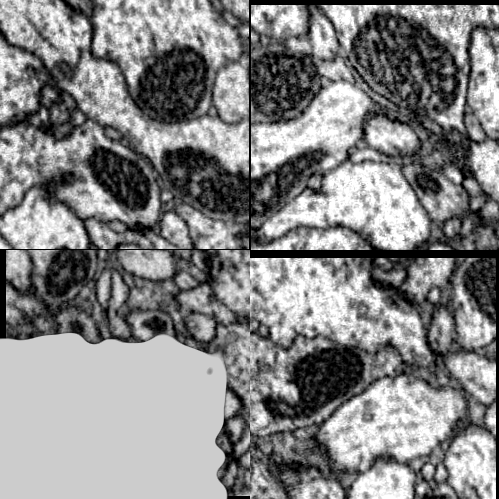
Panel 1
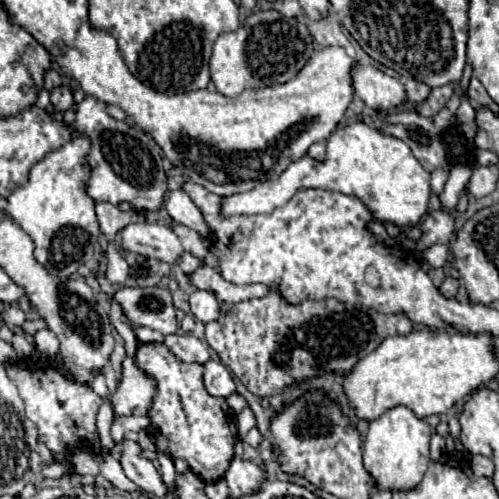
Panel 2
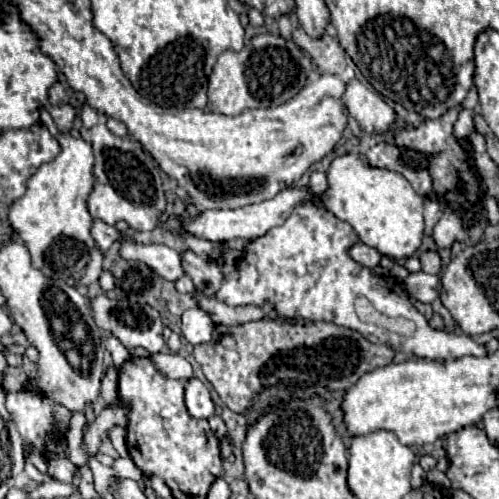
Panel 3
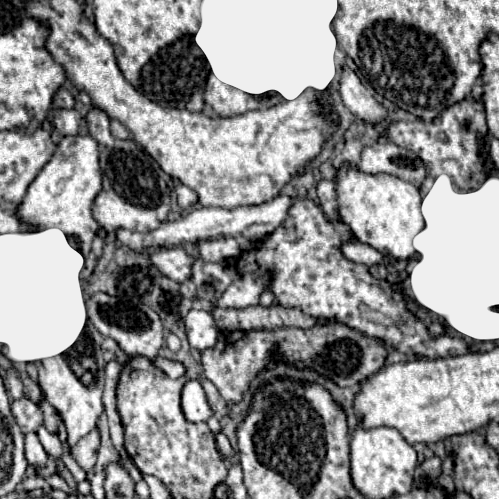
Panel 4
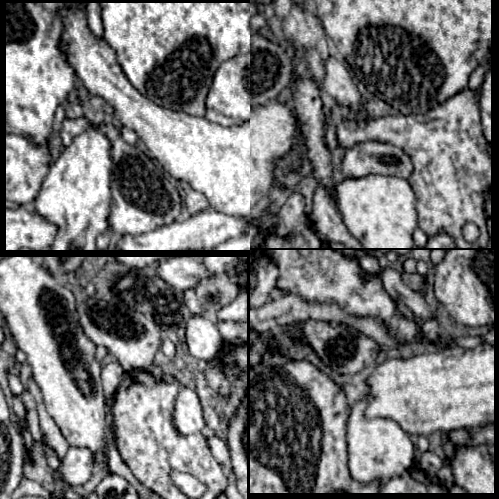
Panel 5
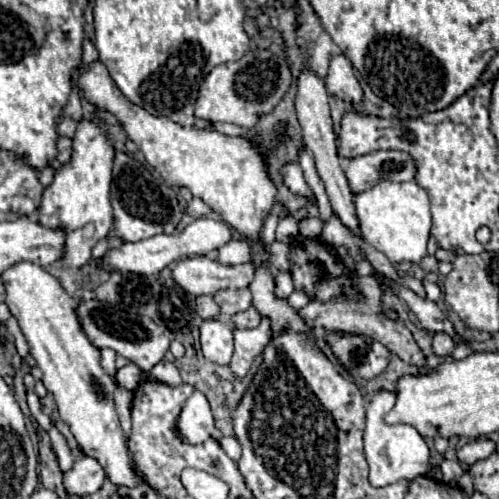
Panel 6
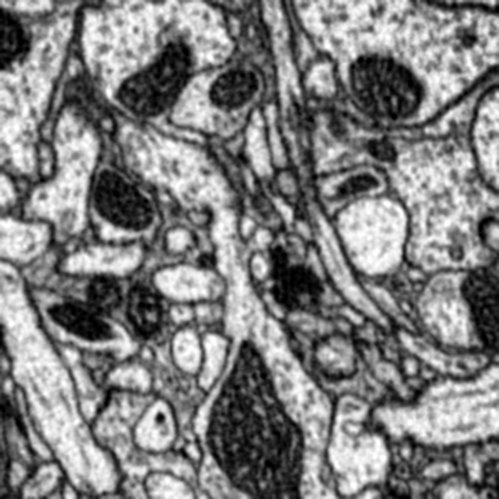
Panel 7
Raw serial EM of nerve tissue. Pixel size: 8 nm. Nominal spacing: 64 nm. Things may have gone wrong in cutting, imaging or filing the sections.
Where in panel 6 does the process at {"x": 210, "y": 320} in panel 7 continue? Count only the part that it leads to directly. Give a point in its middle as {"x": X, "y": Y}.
{"x": 232, "y": 302}

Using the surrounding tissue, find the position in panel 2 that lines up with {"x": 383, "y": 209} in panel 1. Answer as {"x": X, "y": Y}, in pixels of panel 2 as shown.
{"x": 383, "y": 171}

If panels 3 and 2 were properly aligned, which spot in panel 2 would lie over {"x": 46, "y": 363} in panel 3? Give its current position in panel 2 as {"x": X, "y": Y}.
{"x": 60, "y": 353}

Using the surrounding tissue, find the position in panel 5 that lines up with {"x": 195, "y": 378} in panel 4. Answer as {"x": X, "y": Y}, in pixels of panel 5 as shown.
{"x": 192, "y": 385}

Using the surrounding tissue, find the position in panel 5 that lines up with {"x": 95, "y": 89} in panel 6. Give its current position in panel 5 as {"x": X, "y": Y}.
{"x": 102, "y": 80}

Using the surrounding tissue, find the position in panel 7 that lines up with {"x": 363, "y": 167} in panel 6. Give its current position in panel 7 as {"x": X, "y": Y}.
{"x": 340, "y": 178}

